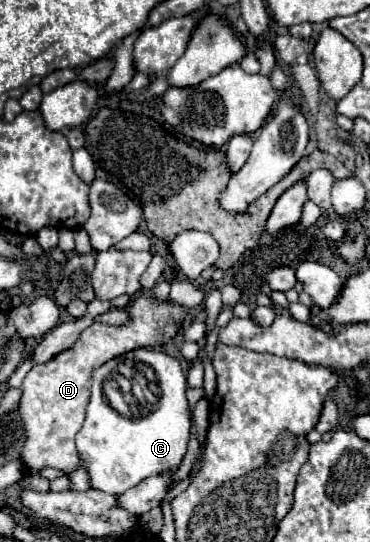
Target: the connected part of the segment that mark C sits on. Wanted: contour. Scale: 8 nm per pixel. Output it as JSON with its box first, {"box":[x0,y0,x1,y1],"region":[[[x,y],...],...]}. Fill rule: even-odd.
{"box":[75,348,191,494],"region":[[[139,348],[129,352],[129,356],[121,356],[105,362],[93,372],[93,386],[91,386],[87,416],[85,416],[83,428],[75,436],[79,460],[83,462],[89,474],[91,488],[107,494],[123,494],[125,490],[137,486],[145,478],[151,478],[157,474],[169,474],[179,468],[191,438],[191,408],[189,408],[185,390],[187,390],[187,378],[183,374],[181,362],[175,356],[169,356],[159,350]],[[123,358],[133,360],[137,368],[149,366],[155,372],[155,388],[149,390],[151,394],[149,394],[147,416],[125,418],[109,406],[103,394],[103,388],[101,388],[103,382],[123,362]]]}

